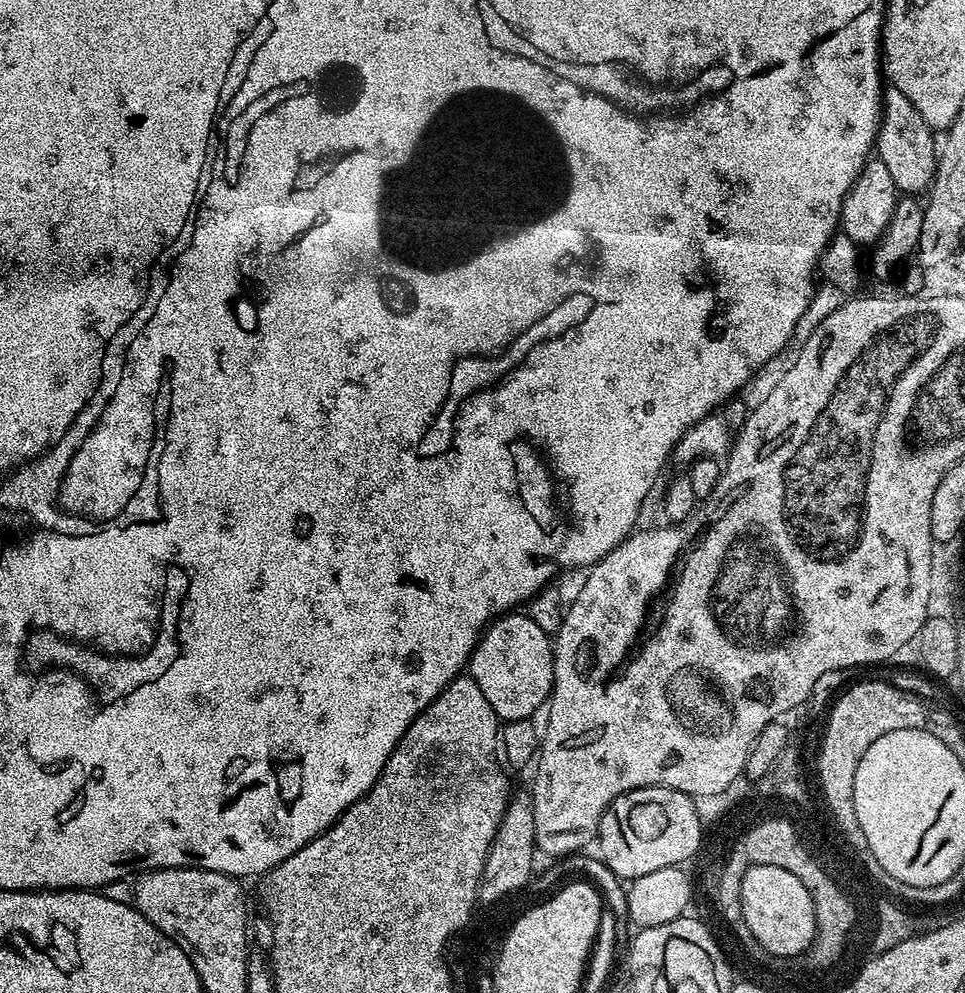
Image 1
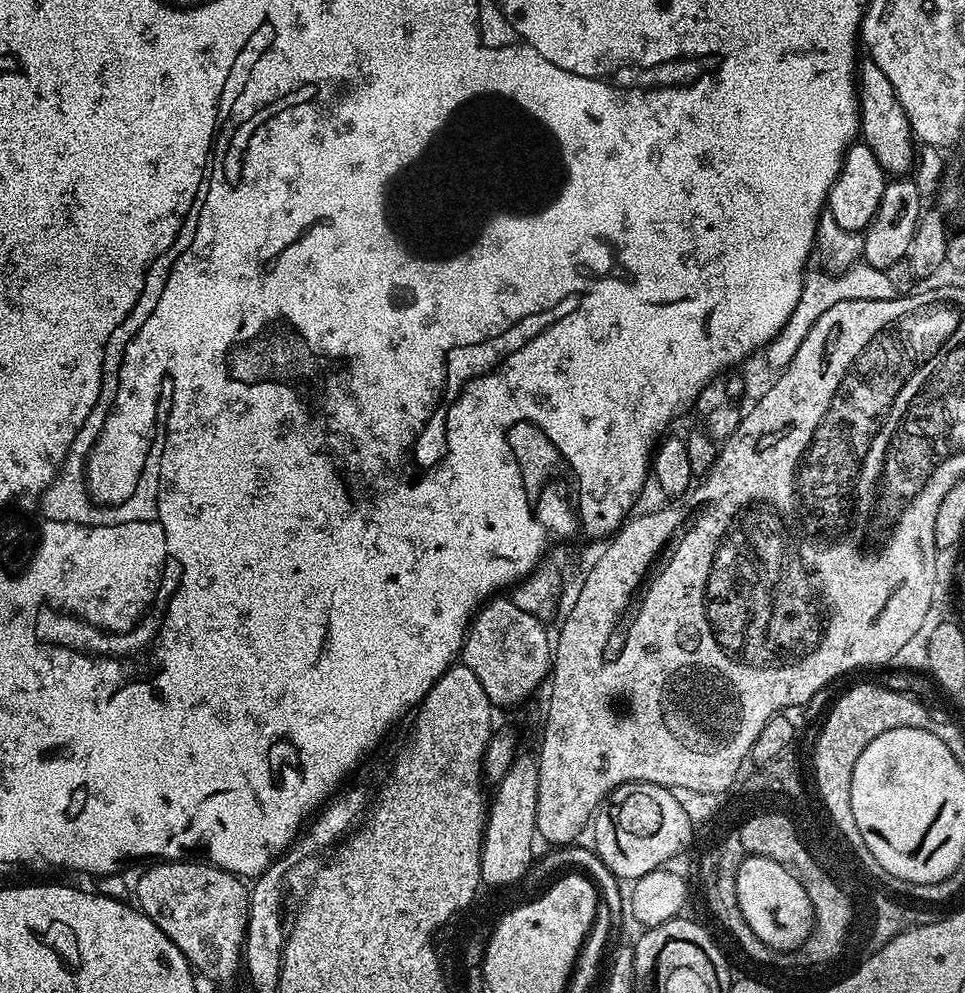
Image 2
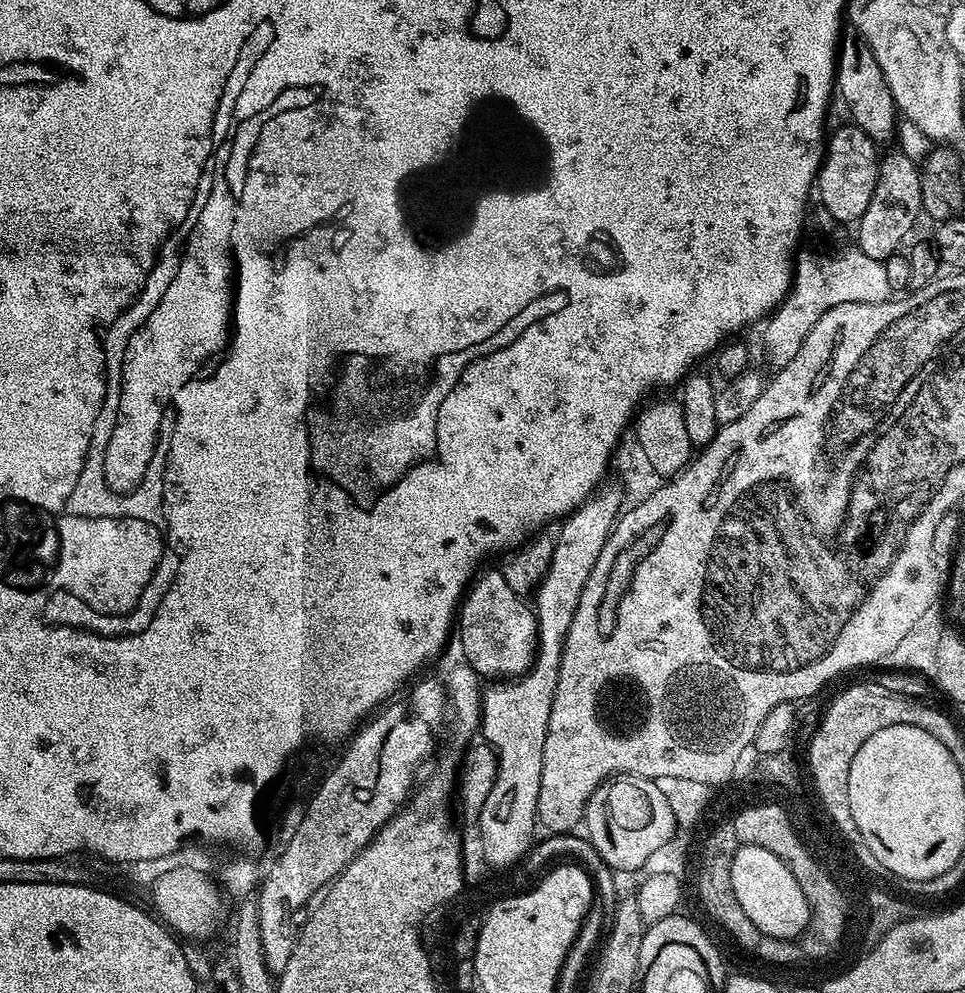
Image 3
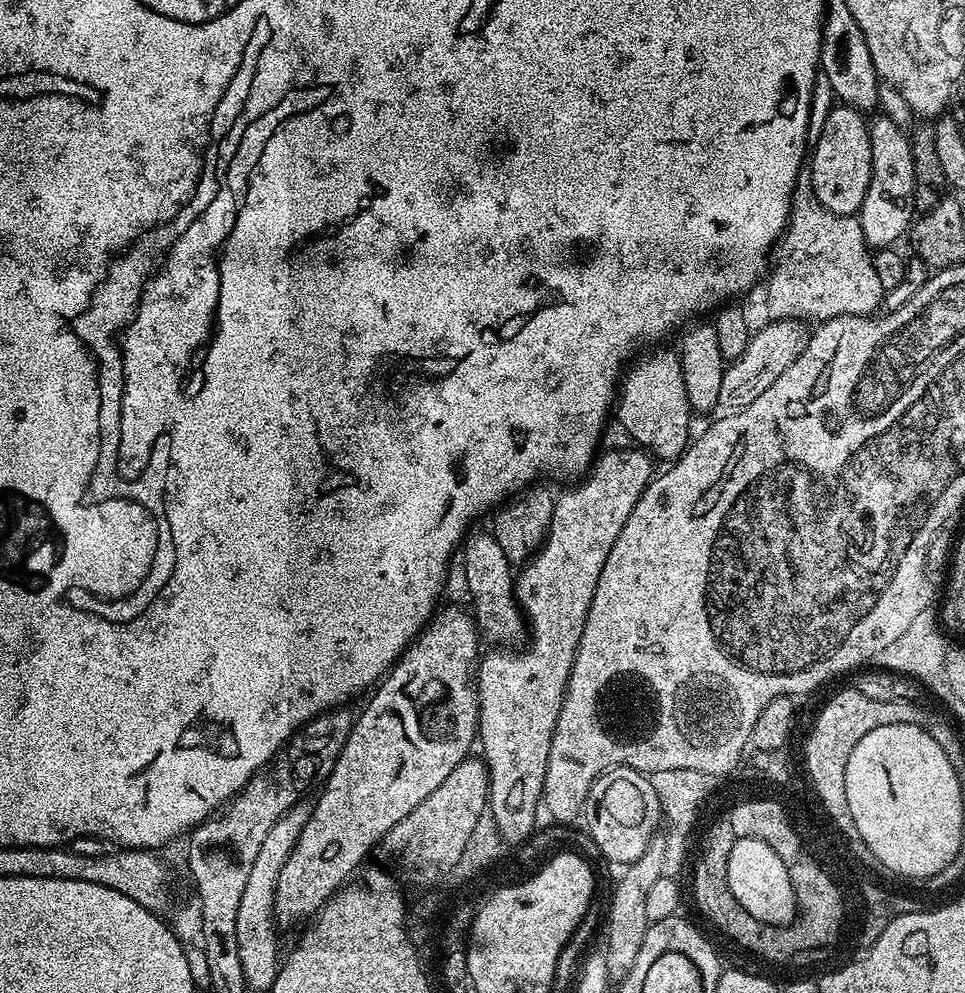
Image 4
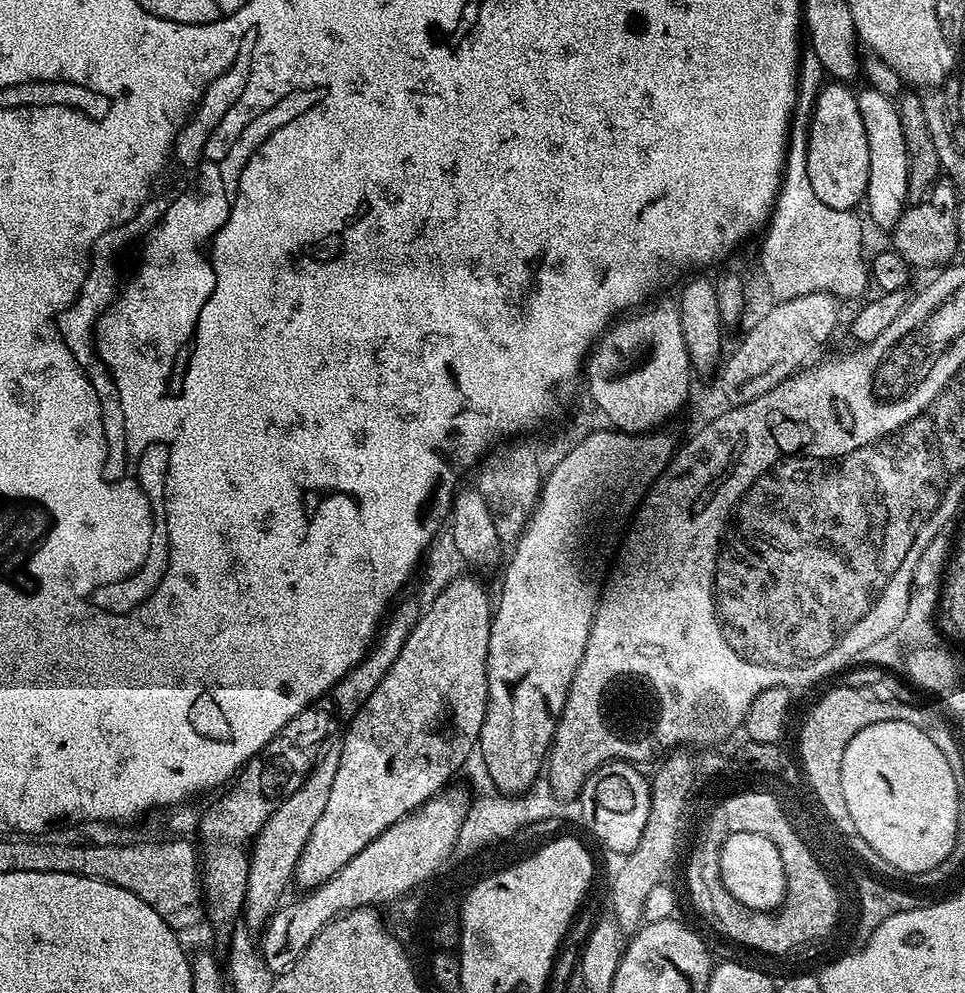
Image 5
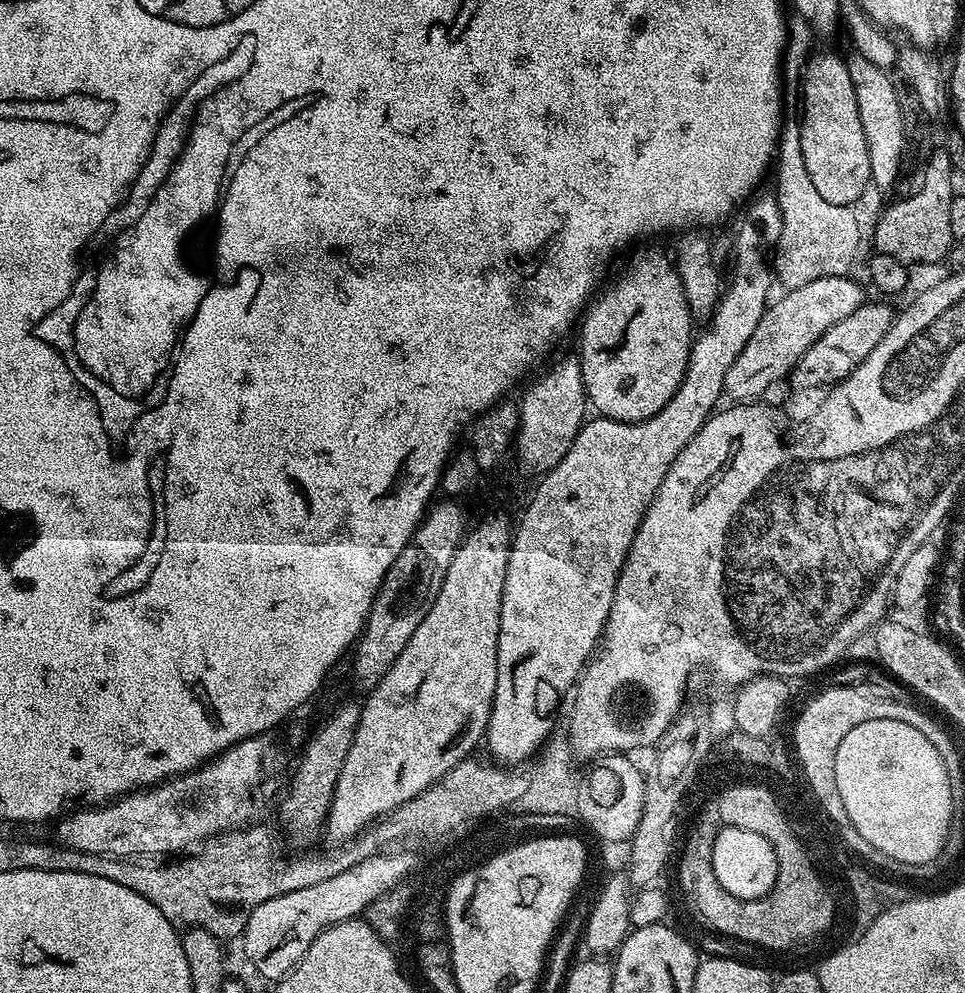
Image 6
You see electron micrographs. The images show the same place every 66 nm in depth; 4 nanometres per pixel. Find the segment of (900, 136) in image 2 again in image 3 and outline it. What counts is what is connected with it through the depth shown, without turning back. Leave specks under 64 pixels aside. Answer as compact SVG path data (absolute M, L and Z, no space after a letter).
M855 30L845 31L838 45L834 88L847 104L846 112L851 123L864 131L871 140L883 142L893 139L898 113L894 98L890 94L890 86L886 86L886 74L882 74L882 66L878 66L874 50L870 50L868 43Z

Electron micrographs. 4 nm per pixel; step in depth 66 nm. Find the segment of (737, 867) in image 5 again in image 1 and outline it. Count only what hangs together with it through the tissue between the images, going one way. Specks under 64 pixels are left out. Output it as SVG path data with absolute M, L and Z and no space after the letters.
M752 864L746 870L742 878L742 918L750 930L753 941L759 947L764 948L774 957L802 957L810 945L816 933L816 919L814 918L814 902L810 902L810 894L790 870L782 870L782 866L762 866Z

